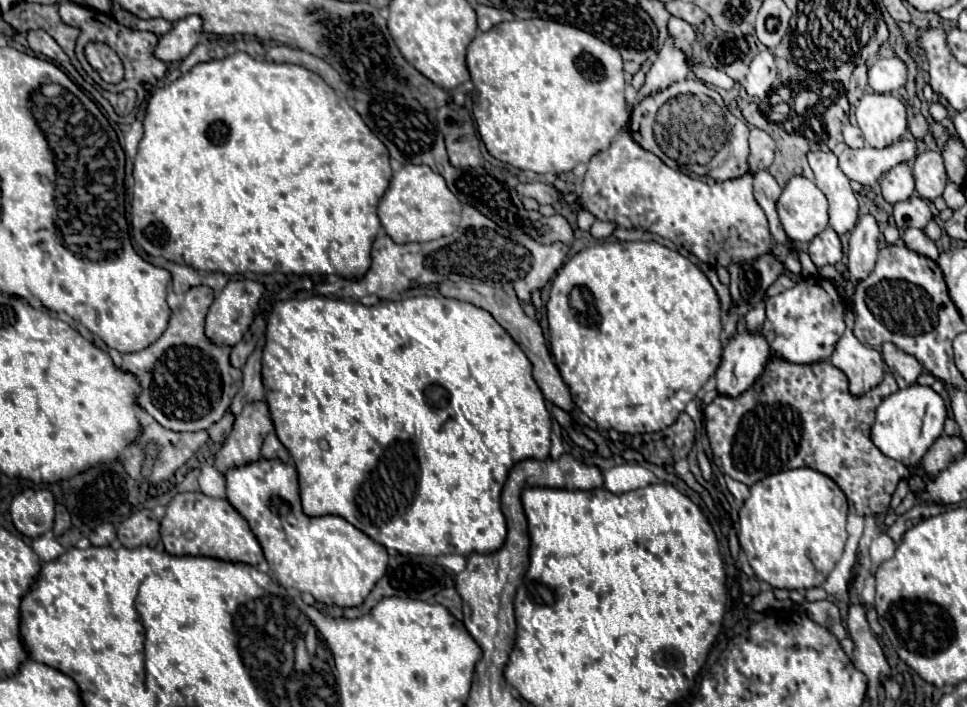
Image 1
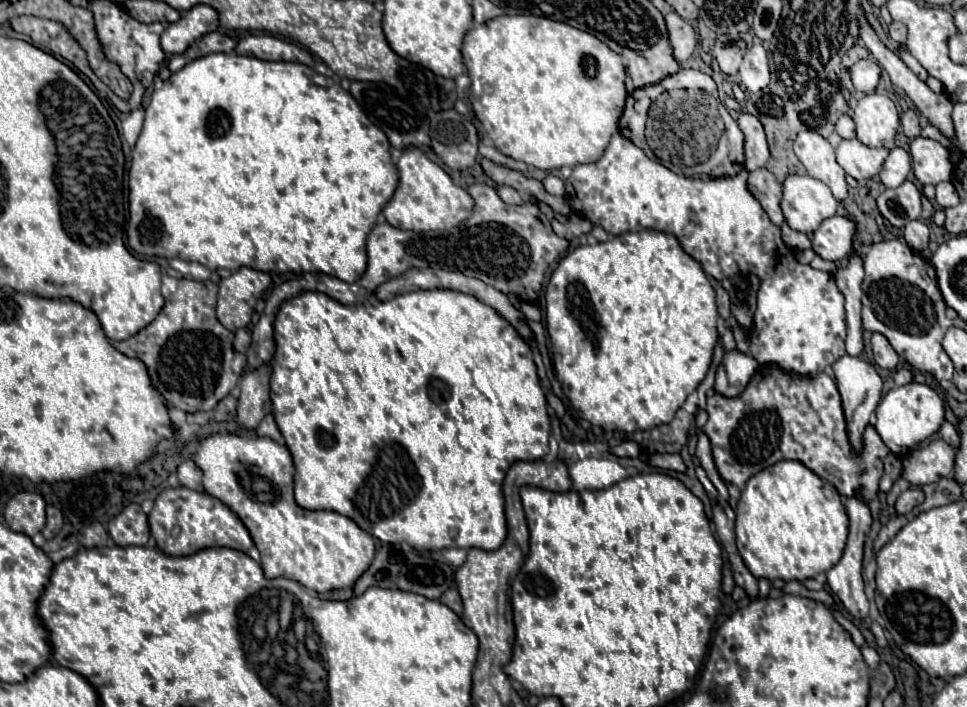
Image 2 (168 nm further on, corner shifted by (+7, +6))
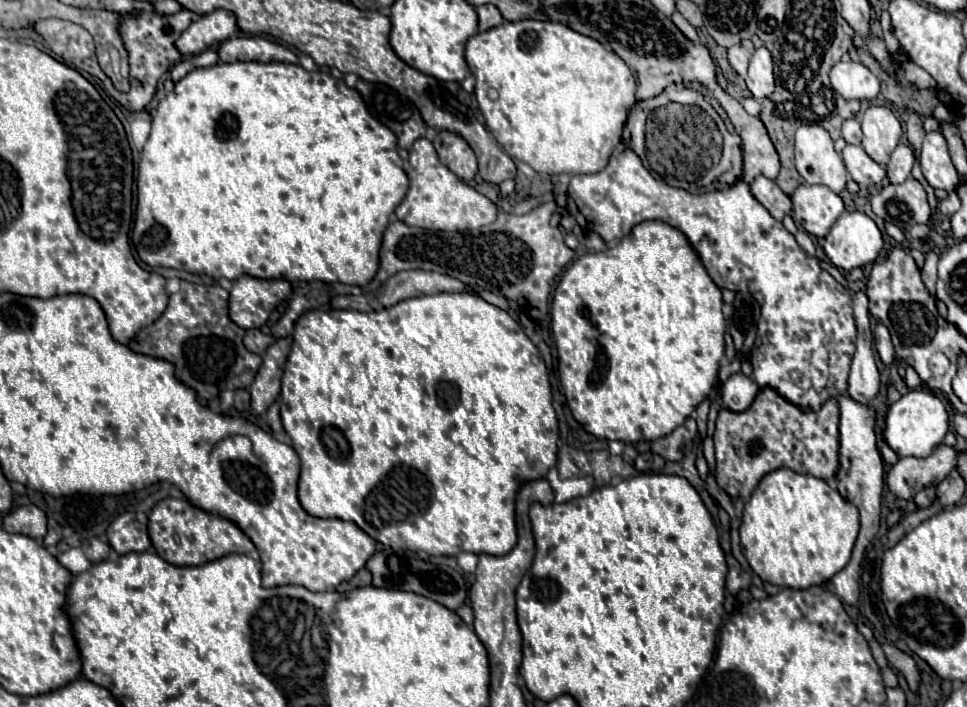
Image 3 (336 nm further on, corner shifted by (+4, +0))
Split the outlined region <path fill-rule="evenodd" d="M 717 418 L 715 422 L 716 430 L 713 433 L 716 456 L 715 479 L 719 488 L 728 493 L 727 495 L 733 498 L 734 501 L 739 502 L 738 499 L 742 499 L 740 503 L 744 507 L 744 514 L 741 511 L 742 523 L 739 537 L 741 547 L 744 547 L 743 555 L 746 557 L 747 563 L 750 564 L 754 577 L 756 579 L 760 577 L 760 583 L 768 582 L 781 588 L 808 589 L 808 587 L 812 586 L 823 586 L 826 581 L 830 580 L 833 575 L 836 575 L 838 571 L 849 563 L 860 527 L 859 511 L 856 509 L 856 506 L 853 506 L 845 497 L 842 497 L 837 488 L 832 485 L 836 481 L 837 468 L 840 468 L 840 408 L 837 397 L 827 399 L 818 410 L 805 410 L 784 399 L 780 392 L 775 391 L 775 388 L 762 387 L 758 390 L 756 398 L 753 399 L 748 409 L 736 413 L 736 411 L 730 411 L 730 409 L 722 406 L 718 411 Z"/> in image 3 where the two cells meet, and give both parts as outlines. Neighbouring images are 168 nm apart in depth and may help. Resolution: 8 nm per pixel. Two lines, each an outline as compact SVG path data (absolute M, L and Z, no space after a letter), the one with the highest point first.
M762 387L750 407L736 413L722 406L718 411L716 430L713 433L715 449L716 483L719 488L733 498L745 503L751 499L754 488L770 471L792 469L796 473L812 475L829 483L836 481L837 468L840 468L840 408L837 397L830 397L818 410L805 410L784 399L773 387Z
M782 468L770 471L754 488L751 499L742 503L740 541L744 557L760 583L768 582L791 589L808 589L823 586L833 575L843 569L849 559L859 533L859 511L840 495L832 483Z

